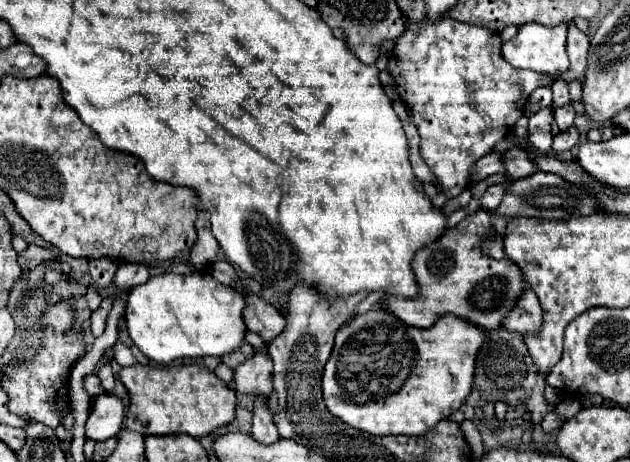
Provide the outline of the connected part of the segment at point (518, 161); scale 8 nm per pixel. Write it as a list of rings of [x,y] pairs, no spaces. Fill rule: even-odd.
[[[508,148],[508,150],[502,152],[502,156],[504,156],[504,168],[506,168],[506,174],[508,174],[512,180],[530,176],[530,174],[536,170],[536,164],[526,156],[524,150]]]

